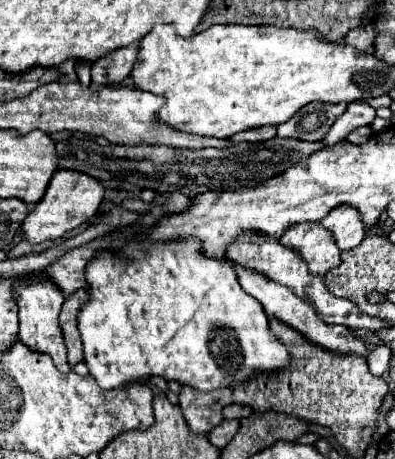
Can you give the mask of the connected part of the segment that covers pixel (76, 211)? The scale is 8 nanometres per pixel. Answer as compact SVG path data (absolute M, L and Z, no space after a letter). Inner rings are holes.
M59 169L52 177L48 191L40 203L36 203L34 211L28 213L28 217L22 221L22 235L28 243L46 243L62 237L64 233L76 229L78 225L86 223L96 215L98 205L102 203L104 187L96 179L88 179L88 175L78 171Z

